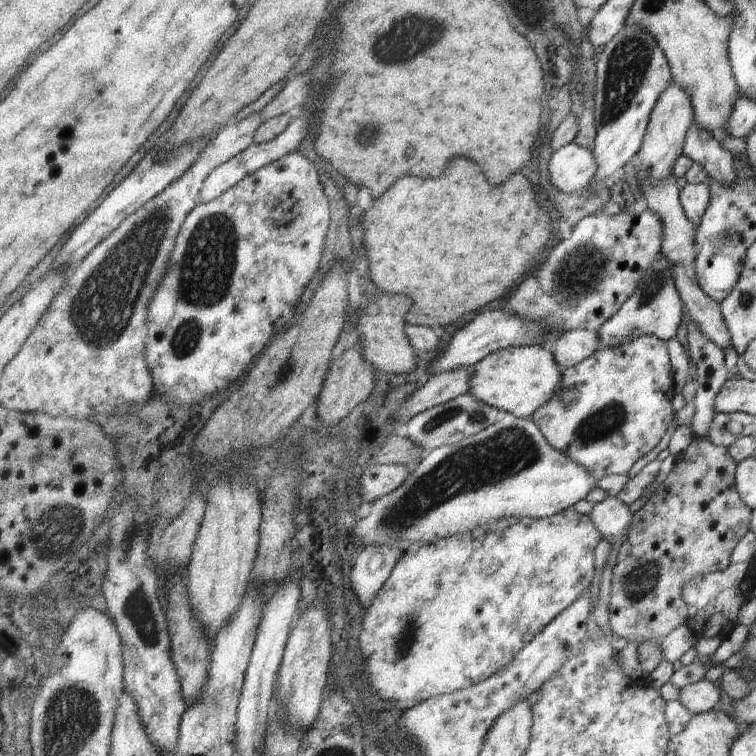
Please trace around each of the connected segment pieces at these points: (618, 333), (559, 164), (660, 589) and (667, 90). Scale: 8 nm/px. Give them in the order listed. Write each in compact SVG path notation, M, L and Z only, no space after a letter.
M658 256L647 270L631 297L620 306L605 324L598 330L600 345L598 350L624 345L641 335L653 335L662 341L675 337L675 330L681 322L682 300L673 282L674 269L663 257Z
M575 142L551 154L548 163L550 184L568 196L590 186L598 169L593 149L586 149Z
M695 437L689 442L689 446L685 447L678 455L674 456L674 464L670 472L665 476L663 482L659 483L643 504L642 508L632 514L629 521L627 532L624 534L623 540L617 545L615 555L616 562L613 566L613 586L611 586L611 604L609 604L609 627L612 630L613 636L618 639L619 645L627 644L628 642L651 641L652 639L661 639L666 637L672 630L675 630L679 625L687 624L686 608L680 595L682 584L687 579L692 579L695 575L722 571L729 566L730 556L737 541L749 531L748 522L750 519L751 509L741 502L739 495L734 487L734 468L736 462L727 454L726 448L715 446L707 437Z
M670 80L653 105L651 116L644 133L640 150L636 153L638 163L635 167L637 178L657 184L665 180L671 172L674 160L682 154L682 144L689 125L694 122L693 109L689 95Z

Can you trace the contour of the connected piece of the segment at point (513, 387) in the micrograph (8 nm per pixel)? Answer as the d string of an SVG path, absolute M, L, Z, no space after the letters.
M529 345L511 347L490 354L473 367L469 393L493 408L526 419L536 413L547 401L561 390L564 373L552 353L552 347Z

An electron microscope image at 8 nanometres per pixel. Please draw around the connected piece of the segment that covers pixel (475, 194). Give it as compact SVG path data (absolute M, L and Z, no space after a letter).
M453 158L449 168L445 170L445 174L437 180L421 180L421 178L399 178L395 182L395 186L391 190L387 190L387 194L383 194L381 198L377 198L373 202L373 208L369 210L367 218L361 216L360 224L364 230L363 253L367 256L368 266L372 269L372 274L376 285L387 293L393 294L409 294L413 304L411 310L406 314L406 322L417 325L425 325L428 327L440 329L442 326L447 326L451 322L455 322L461 316L467 316L471 312L477 312L479 308L487 306L493 300L506 297L510 292L511 282L515 284L527 270L531 264L537 262L539 252L547 246L549 238L551 238L551 220L549 214L539 206L535 190L529 182L527 176L523 174L515 174L513 178L509 178L509 182L505 182L503 186L493 186L487 182L485 174L481 172L481 168L465 158Z

